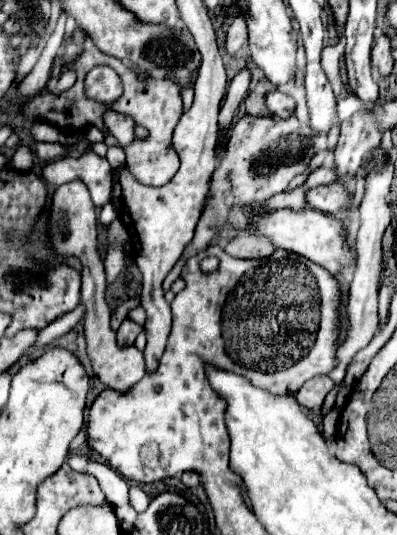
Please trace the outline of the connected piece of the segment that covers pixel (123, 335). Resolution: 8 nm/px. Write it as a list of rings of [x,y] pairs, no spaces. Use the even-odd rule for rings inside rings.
[[[126,318],[122,322],[122,326],[118,328],[118,344],[120,346],[132,346],[136,336],[142,332],[142,326],[138,326],[136,322],[132,322],[130,318]]]

